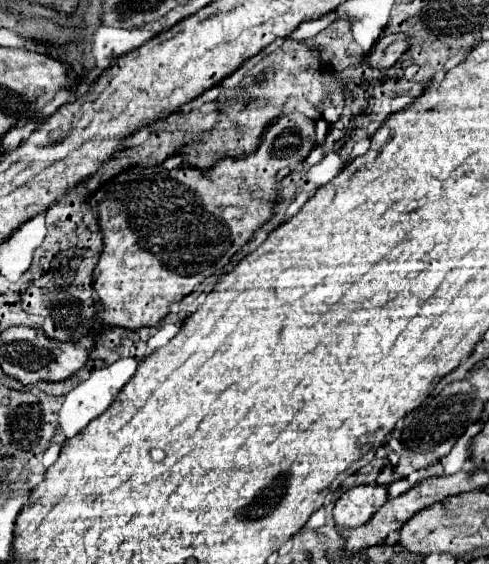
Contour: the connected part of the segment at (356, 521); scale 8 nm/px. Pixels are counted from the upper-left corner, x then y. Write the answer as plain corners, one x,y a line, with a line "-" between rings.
357,485
337,499
333,509
335,523
349,529
367,523
373,513
387,501
387,497
389,495
385,485

